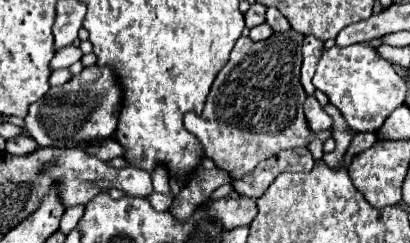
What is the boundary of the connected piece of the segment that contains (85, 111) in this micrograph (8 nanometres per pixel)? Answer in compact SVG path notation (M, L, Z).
M88 66L70 82L58 88L50 88L46 96L30 106L26 116L26 130L40 146L62 148L70 146L76 140L92 140L92 138L108 138L114 134L118 124L118 114L122 108L122 92L120 80L116 80L116 72L104 66Z

